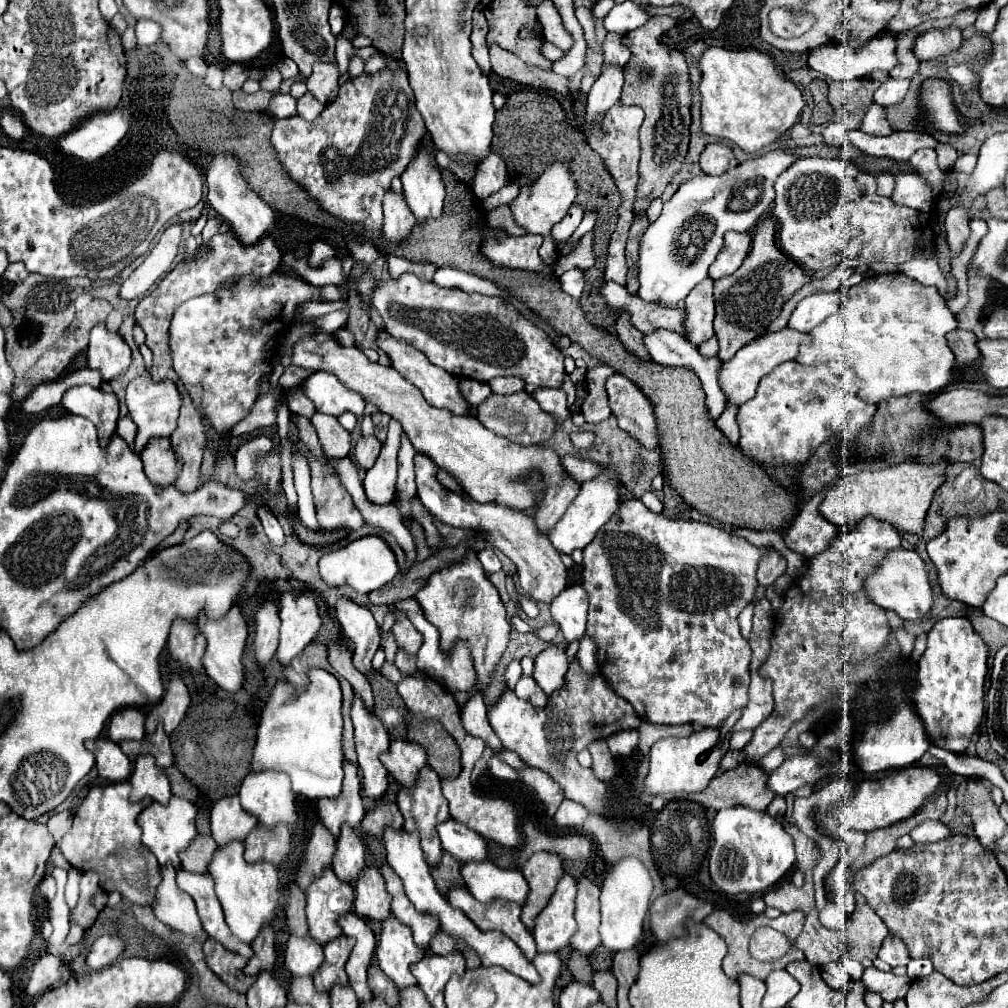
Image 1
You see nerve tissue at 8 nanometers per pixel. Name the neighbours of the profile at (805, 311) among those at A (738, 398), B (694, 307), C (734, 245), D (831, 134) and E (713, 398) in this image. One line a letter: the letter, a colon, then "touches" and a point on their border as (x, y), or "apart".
A: touches (796, 330)
B: apart
C: apart
D: apart
E: apart

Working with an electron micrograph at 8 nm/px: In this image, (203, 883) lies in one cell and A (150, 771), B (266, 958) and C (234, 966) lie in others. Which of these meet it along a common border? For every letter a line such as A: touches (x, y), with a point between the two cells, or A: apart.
A: apart
B: touches (252, 953)
C: touches (227, 949)

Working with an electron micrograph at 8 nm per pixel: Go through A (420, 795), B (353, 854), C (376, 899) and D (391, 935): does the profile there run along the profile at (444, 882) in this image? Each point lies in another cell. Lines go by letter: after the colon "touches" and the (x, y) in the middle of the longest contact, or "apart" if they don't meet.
A: touches (440, 862)
B: apart
C: apart
D: apart

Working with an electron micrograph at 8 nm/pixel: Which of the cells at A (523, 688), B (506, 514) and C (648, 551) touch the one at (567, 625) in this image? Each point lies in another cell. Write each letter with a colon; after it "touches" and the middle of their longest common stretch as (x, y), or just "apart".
A: apart
B: touches (557, 595)
C: touches (587, 606)

